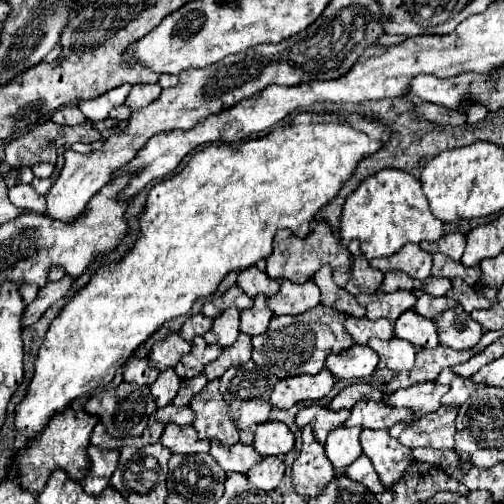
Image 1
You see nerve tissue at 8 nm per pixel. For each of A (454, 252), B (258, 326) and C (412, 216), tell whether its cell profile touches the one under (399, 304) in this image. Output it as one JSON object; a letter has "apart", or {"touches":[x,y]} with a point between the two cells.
{"A":"apart","B":"apart","C":"apart"}

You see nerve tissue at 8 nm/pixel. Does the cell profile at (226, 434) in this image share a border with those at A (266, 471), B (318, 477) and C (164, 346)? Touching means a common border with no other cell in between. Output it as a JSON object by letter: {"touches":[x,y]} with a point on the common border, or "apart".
{"A":"apart","B":"apart","C":"apart"}

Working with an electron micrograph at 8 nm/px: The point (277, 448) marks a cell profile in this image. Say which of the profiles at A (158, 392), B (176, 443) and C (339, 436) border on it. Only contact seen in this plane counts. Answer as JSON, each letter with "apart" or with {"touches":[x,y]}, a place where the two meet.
{"A":"apart","B":"apart","C":"apart"}

